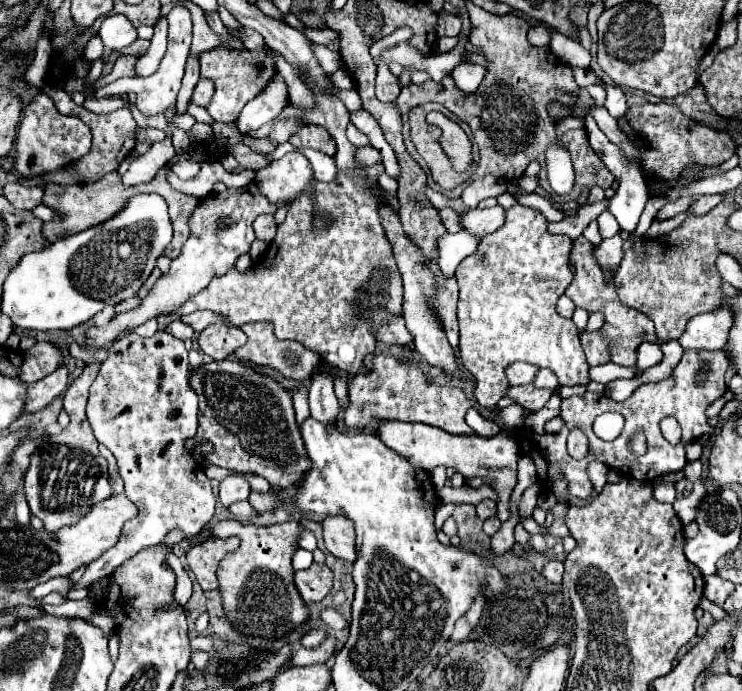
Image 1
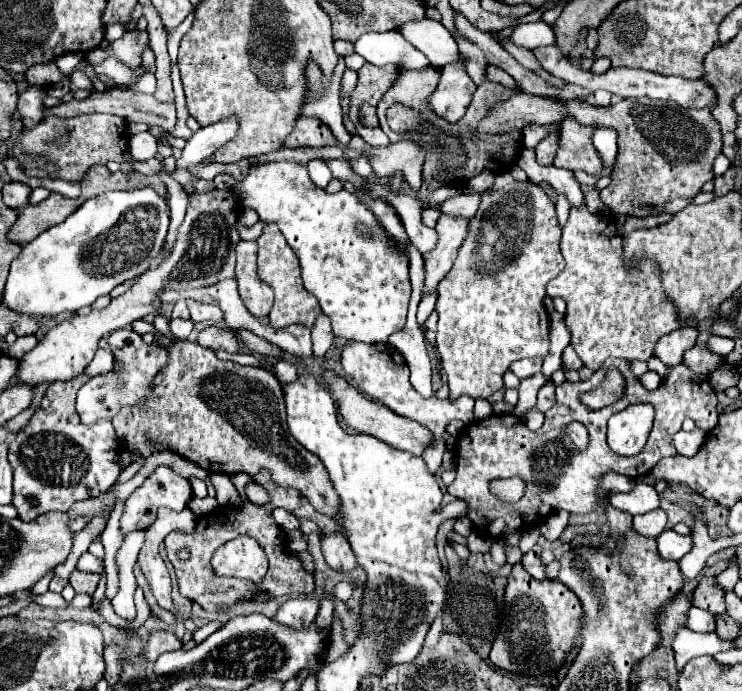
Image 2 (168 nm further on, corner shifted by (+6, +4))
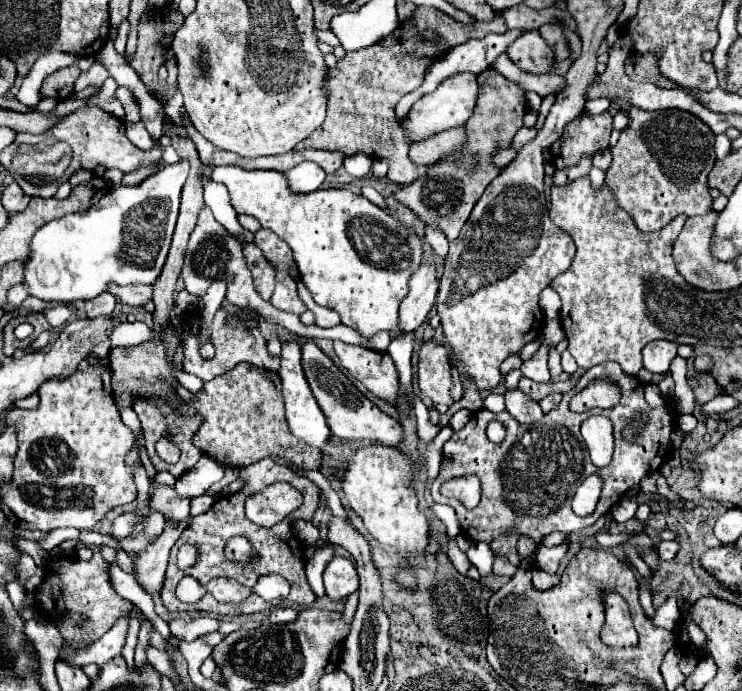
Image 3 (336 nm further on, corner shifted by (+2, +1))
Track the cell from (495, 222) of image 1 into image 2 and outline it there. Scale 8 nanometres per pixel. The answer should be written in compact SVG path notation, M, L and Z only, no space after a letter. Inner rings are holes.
M446 213L440 215L436 223L440 241L432 253L424 255L424 263L426 263L424 293L432 291L440 283L440 279L452 269L456 253L468 235L468 225L470 225L470 219L466 217L450 217Z

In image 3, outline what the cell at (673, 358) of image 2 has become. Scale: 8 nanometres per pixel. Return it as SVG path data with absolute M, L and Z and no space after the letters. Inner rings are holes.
M648 342L642 350L642 368L652 374L664 374L676 356L676 344L674 342Z

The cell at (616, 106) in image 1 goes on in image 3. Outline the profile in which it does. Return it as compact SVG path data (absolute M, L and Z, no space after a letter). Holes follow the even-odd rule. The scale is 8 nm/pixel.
M594 98L594 100L588 100L584 108L590 110L590 114L600 114L610 108L610 102L608 102L608 98Z

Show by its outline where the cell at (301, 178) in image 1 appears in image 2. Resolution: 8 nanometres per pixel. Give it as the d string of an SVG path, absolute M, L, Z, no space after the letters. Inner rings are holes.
M296 161L252 165L244 181L236 181L232 175L218 175L214 177L214 185L216 189L232 187L232 191L240 195L242 207L252 207L262 221L276 223L280 227L300 259L304 287L320 301L322 311L332 319L336 337L360 343L386 343L392 333L404 329L410 299L408 261L394 249L384 229L378 227L374 215L362 203L358 203L352 193L346 193L344 189L334 195L326 193L312 183L306 165Z

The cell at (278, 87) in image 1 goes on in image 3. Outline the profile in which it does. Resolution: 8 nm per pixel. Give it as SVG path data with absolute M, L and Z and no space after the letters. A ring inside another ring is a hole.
M184 160L164 164L138 186L108 190L84 214L68 214L44 224L34 234L30 258L24 264L24 284L30 296L64 304L90 300L106 292L110 282L118 286L154 284L168 256L188 168Z

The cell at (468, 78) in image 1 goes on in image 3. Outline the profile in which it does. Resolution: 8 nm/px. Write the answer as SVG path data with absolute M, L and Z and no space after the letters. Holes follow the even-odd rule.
M462 72L462 74L454 74L454 76L446 78L434 92L424 94L420 100L416 100L412 104L408 116L402 122L402 128L406 132L406 142L408 144L422 142L422 140L428 140L444 130L464 126L474 112L476 98L478 98L478 84L476 84L474 74Z

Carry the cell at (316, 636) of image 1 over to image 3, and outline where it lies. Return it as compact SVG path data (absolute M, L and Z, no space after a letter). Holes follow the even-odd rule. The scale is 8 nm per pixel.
M280 606L280 608L276 608L276 610L272 610L272 612L268 614L268 620L270 620L270 622L292 622L292 618L294 618L296 614L298 614L296 610L286 608L286 606Z

